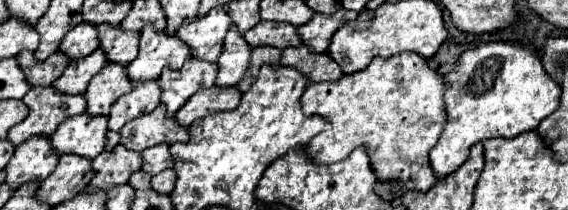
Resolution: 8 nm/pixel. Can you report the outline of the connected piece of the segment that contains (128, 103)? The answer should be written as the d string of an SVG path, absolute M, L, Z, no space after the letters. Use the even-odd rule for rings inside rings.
M144 82L134 86L134 90L122 98L118 98L118 102L114 102L110 118L108 118L108 130L120 130L126 122L142 116L142 114L150 114L156 106L160 104L160 94L158 94L158 84L154 82Z

